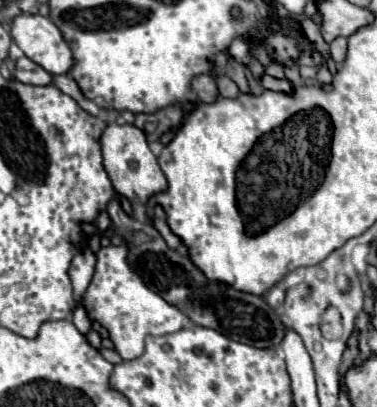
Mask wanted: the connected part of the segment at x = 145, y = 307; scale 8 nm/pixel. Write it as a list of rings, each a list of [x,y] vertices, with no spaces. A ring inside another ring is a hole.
[[[101,247],[97,253],[97,271],[83,295],[83,307],[89,319],[97,321],[109,331],[117,353],[123,359],[135,359],[143,353],[143,341],[147,335],[169,335],[187,327],[185,317],[177,307],[163,301],[157,293],[145,287],[141,277],[127,263],[127,247]]]

